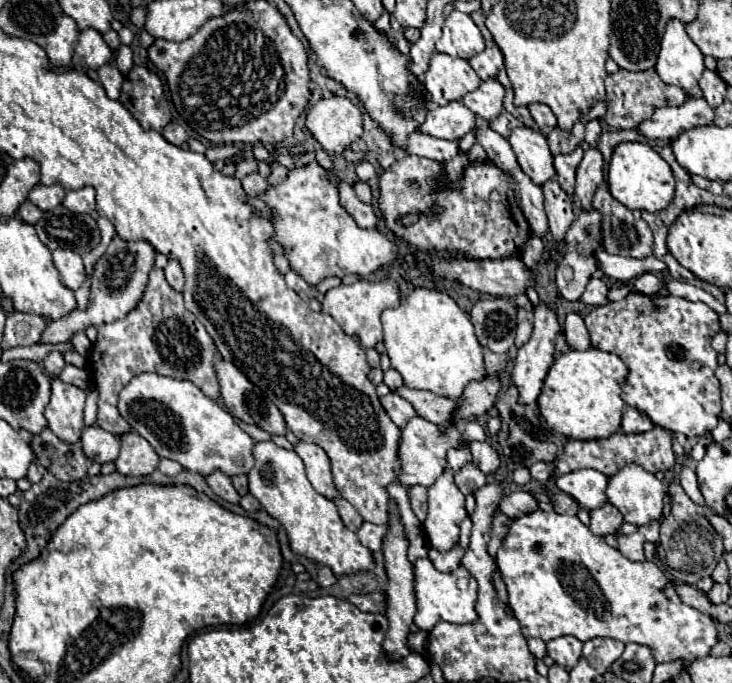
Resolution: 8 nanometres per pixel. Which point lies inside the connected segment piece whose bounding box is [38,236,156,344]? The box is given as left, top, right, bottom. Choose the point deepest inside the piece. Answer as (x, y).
(120, 276)

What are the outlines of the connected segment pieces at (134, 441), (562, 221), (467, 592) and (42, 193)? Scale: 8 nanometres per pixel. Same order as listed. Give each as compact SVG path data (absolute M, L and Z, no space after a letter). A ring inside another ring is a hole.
M128 432L120 436L120 454L114 460L116 470L124 476L148 476L156 470L160 458L154 448L138 434Z
M548 180L542 184L544 190L544 210L548 216L550 232L556 240L562 240L576 214L572 210L572 198L558 186L556 180Z
M418 558L414 562L414 588L416 588L416 604L418 604L418 614L414 616L414 622L418 628L426 632L430 632L430 628L434 628L434 624L442 620L452 622L452 624L466 624L478 618L474 610L478 584L466 570L462 570L462 566L452 572L440 572L434 568L430 558ZM462 578L468 580L468 586L464 590L458 588L458 580Z
M36 184L30 190L28 200L32 204L36 204L40 210L52 210L54 206L58 206L64 200L66 190L62 186L44 186L44 184Z

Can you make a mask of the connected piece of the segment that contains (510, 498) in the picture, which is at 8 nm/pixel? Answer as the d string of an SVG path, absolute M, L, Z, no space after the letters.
M518 491L504 496L500 503L500 510L508 517L515 519L528 512L538 509L538 501L528 492Z

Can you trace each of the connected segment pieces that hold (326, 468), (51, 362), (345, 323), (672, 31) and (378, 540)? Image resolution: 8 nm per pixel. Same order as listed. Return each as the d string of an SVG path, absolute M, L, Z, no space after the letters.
M306 442L294 444L294 450L302 458L302 462L306 466L306 476L308 476L310 484L314 486L314 490L320 492L326 498L338 496L338 492L336 492L336 488L332 484L328 454L320 446L306 444Z
M50 352L48 356L46 356L46 360L44 360L44 368L52 374L52 376L56 376L62 368L64 368L64 356L62 356L62 352Z
M394 280L384 282L354 282L350 286L340 284L338 288L332 288L326 292L326 298L322 302L322 312L330 314L346 334L356 336L360 340L362 348L374 348L378 340L382 340L382 324L380 314L386 308L398 306L398 284Z
M672 18L662 36L662 48L656 60L656 70L666 84L676 84L690 96L702 96L698 80L704 72L704 60L698 46L686 34L686 26Z
M364 522L356 534L358 534L360 542L374 552L374 550L382 548L382 536L386 534L386 526L376 526L376 524Z

